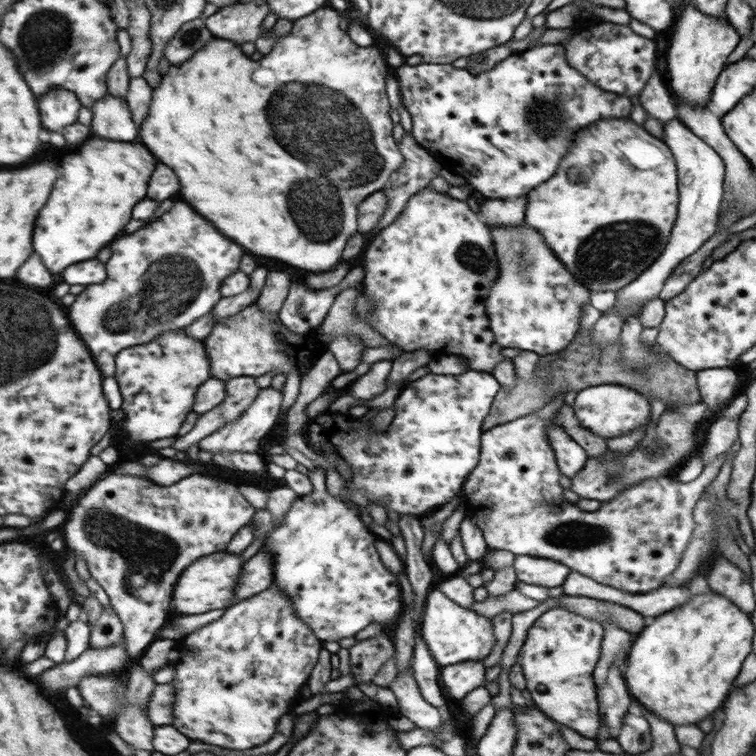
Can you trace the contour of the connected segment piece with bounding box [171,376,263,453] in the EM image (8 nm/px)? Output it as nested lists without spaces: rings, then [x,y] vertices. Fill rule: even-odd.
[[[239,376],[228,381],[228,399],[210,412],[200,415],[196,428],[186,436],[179,436],[171,445],[176,450],[190,450],[192,444],[200,444],[220,428],[240,420],[260,396],[263,388],[257,376]]]

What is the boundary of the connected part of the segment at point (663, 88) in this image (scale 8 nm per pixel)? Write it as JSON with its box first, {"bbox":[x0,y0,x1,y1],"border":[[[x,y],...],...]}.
{"bbox":[640,74,675,125],"border":[[[654,74],[647,83],[646,89],[640,96],[640,104],[647,114],[647,118],[658,120],[661,125],[668,125],[675,114],[672,94],[668,90],[664,76]]]}

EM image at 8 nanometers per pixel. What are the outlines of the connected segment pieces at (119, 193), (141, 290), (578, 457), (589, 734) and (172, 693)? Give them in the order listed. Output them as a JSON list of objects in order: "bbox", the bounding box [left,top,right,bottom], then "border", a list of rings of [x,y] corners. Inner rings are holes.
[{"bbox":[36,136,158,274],"border":[[[94,136],[82,146],[78,154],[72,154],[64,160],[64,178],[60,178],[60,186],[56,186],[56,194],[52,194],[52,202],[40,214],[40,226],[36,226],[36,252],[48,262],[48,268],[54,274],[62,274],[72,264],[91,261],[98,258],[100,250],[114,242],[124,228],[132,222],[132,214],[136,204],[148,196],[148,186],[154,170],[158,168],[158,158],[152,154],[142,139],[135,142],[115,142]]]},{"bbox":[70,202,248,377],"border":[[[178,202],[178,206],[176,206],[172,212],[168,212],[168,216],[162,216],[158,222],[152,222],[152,224],[146,226],[144,230],[140,230],[140,232],[136,232],[136,234],[132,234],[132,236],[124,236],[124,238],[116,240],[116,242],[112,244],[112,248],[114,248],[114,258],[108,262],[107,266],[108,270],[110,270],[110,278],[108,278],[104,284],[91,284],[88,290],[78,295],[76,302],[70,307],[72,309],[72,322],[75,322],[76,330],[80,331],[80,336],[86,342],[87,346],[91,348],[95,355],[96,362],[99,363],[99,367],[104,370],[104,374],[107,374],[109,377],[115,376],[118,373],[117,358],[123,350],[132,349],[134,346],[141,346],[145,343],[155,342],[162,334],[170,332],[170,330],[188,328],[188,326],[198,322],[200,318],[204,318],[212,313],[224,298],[224,282],[226,282],[227,278],[231,277],[232,274],[241,270],[243,258],[248,254],[244,246],[229,236],[224,236],[222,232],[218,232],[202,214],[198,214],[198,212],[196,212],[190,204],[186,204],[186,202]],[[108,312],[114,312],[112,318],[118,320],[118,324],[114,322],[110,328],[108,328],[108,322],[106,322]]]},{"bbox":[547,422,586,479],"border":[[[549,422],[547,435],[554,448],[561,473],[570,479],[574,478],[586,464],[586,451],[556,422]]]},{"bbox":[518,608,602,738],"border":[[[553,608],[544,612],[528,630],[526,639],[520,648],[518,664],[531,692],[533,704],[553,720],[572,728],[586,738],[597,738],[602,725],[599,715],[598,690],[595,686],[594,672],[600,660],[600,641],[602,626],[598,621],[569,612],[566,608]]]},{"bbox":[146,683,176,727],"border":[[[171,683],[158,684],[152,701],[148,703],[146,714],[157,727],[173,725],[176,721],[176,687]]]}]

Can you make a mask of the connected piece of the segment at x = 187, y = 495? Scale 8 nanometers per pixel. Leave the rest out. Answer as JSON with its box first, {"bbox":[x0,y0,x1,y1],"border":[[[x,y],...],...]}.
{"bbox":[65,472,259,661],"border":[[[112,472],[99,478],[99,480],[90,489],[84,492],[71,506],[70,514],[65,522],[65,540],[66,544],[72,549],[77,558],[86,560],[88,567],[91,569],[93,578],[106,590],[110,597],[112,607],[114,607],[125,624],[125,634],[128,638],[126,648],[133,660],[140,661],[145,656],[148,648],[151,648],[151,643],[157,640],[161,629],[165,625],[168,625],[168,618],[170,618],[170,612],[172,612],[174,588],[176,588],[180,576],[184,574],[184,570],[190,569],[196,562],[200,561],[201,557],[204,558],[220,552],[226,552],[231,546],[231,543],[235,541],[236,534],[238,534],[244,526],[248,526],[258,513],[259,510],[254,508],[252,502],[240,492],[238,485],[222,480],[218,473],[207,474],[200,472],[188,478],[184,478],[184,480],[181,480],[178,484],[174,484],[174,486],[164,486],[152,481],[148,476],[142,477]]]}

